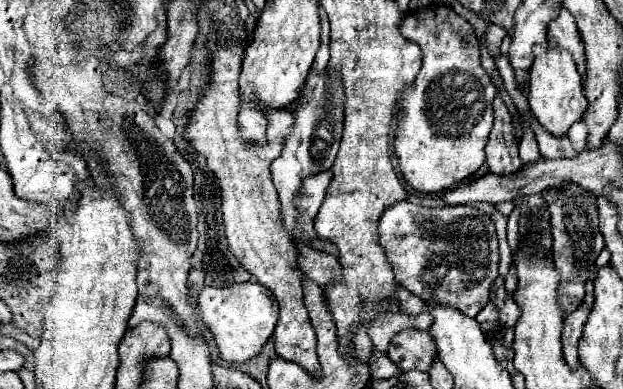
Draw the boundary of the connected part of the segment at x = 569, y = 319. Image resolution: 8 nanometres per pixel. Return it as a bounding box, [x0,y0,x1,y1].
[562,304,590,368]

